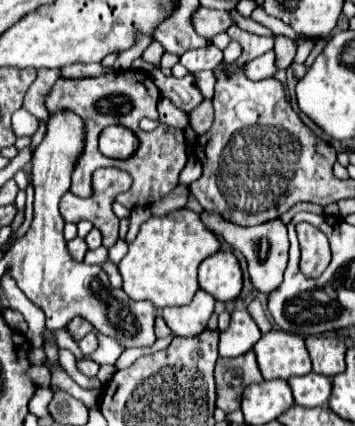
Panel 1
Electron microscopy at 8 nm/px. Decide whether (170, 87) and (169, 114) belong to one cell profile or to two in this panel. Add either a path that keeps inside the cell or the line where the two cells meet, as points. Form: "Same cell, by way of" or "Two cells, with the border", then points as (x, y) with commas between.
Two cells, with the border (161, 96), (168, 98), (168, 100), (171, 100), (178, 108), (180, 108), (180, 110), (182, 110), (182, 112), (188, 114)

